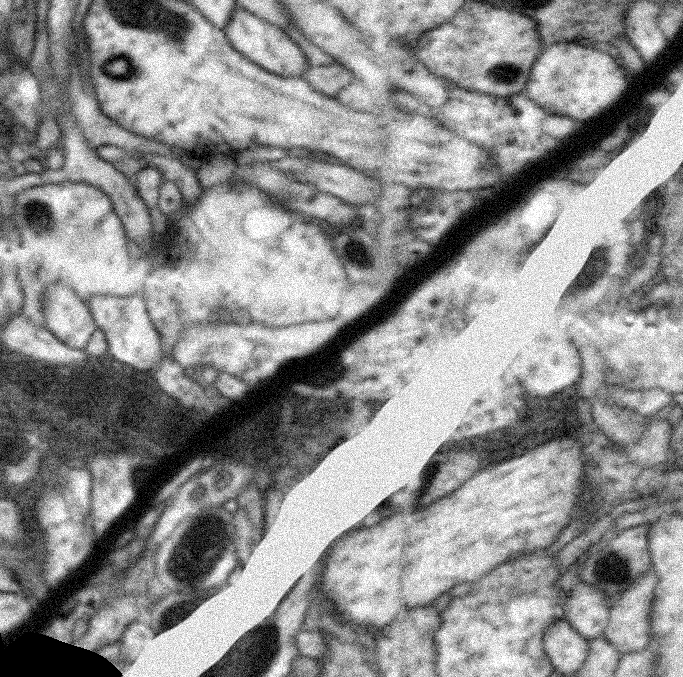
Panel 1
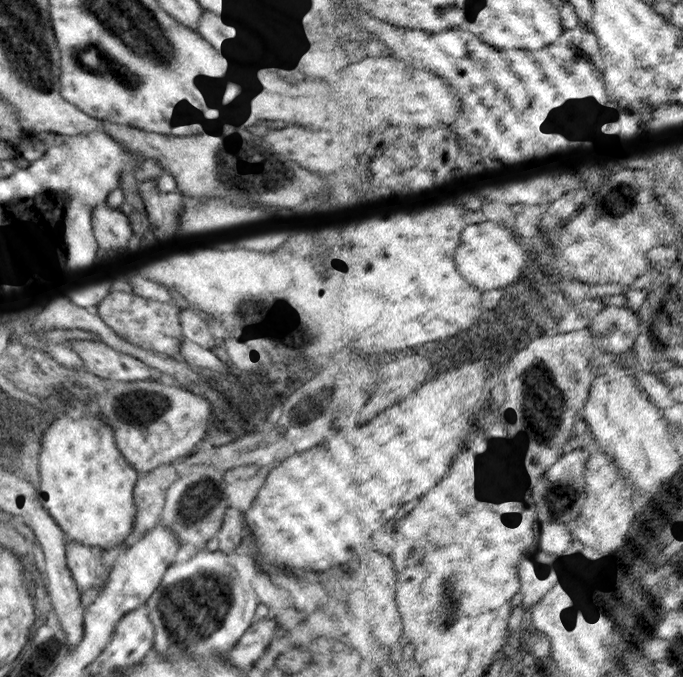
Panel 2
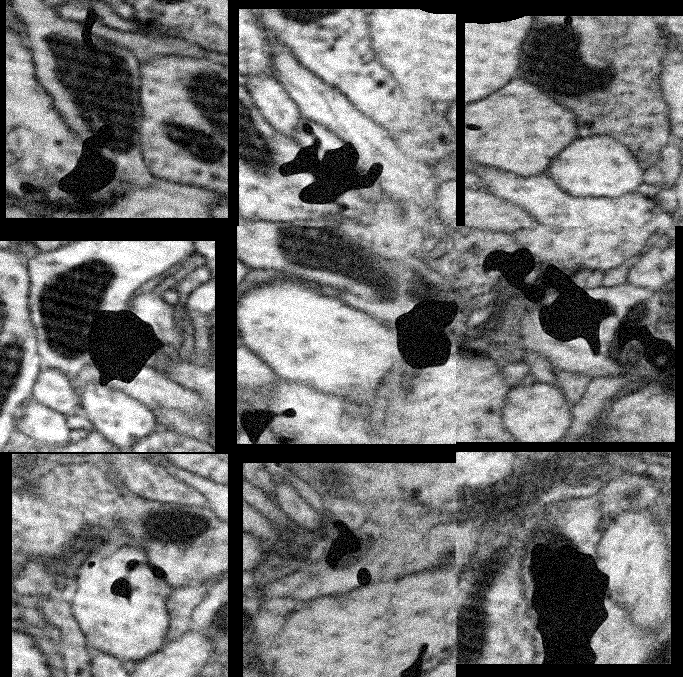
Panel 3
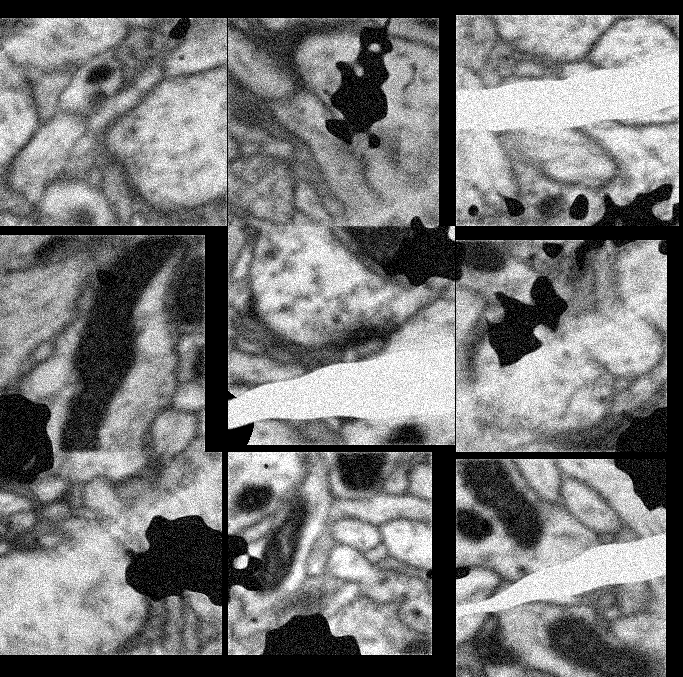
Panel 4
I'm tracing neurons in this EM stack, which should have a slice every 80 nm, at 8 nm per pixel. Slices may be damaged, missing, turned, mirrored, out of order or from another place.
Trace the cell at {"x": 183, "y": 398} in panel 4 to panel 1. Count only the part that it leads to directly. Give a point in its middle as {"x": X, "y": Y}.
{"x": 589, "y": 608}

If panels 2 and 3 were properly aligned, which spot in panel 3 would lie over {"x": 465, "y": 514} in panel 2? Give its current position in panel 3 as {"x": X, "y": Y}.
{"x": 463, "y": 651}

